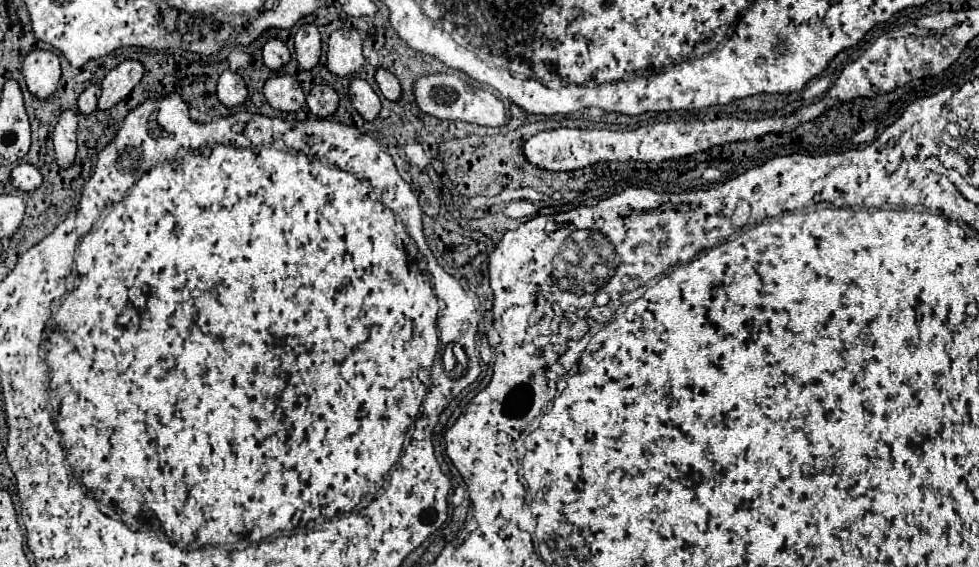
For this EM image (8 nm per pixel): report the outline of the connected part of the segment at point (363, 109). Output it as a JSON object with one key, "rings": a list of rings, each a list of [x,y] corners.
{"rings":[[[353,78],[349,84],[349,98],[355,106],[355,110],[365,118],[365,120],[375,120],[381,108],[379,96],[373,92],[373,88],[361,80],[361,78]]]}

